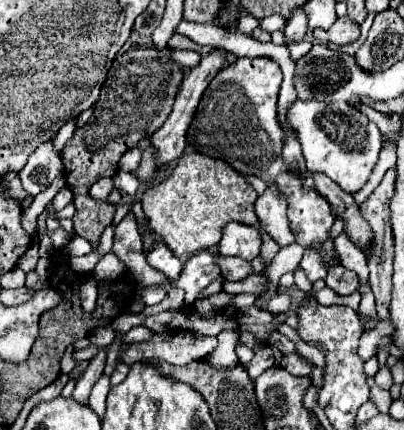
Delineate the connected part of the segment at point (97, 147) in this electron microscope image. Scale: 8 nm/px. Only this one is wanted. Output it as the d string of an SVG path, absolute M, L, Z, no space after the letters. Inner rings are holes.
M132 48L124 52L122 56L116 56L106 82L102 86L100 100L94 106L92 118L76 130L74 138L66 142L62 150L62 162L64 162L64 174L66 184L74 192L74 206L76 214L72 218L76 234L92 242L92 246L98 246L98 238L102 230L112 222L114 216L114 204L110 202L96 202L88 196L88 188L104 178L112 176L116 172L116 164L120 156L138 146L140 140L150 138L168 118L172 112L172 104L176 98L176 92L182 82L182 68L168 56L168 48L154 50L154 48Z

